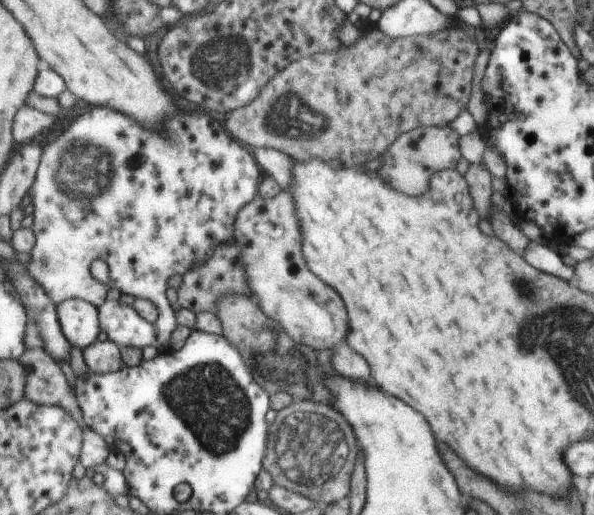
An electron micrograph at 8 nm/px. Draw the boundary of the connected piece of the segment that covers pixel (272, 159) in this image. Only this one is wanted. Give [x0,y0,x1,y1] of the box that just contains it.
[253,148,294,188]

